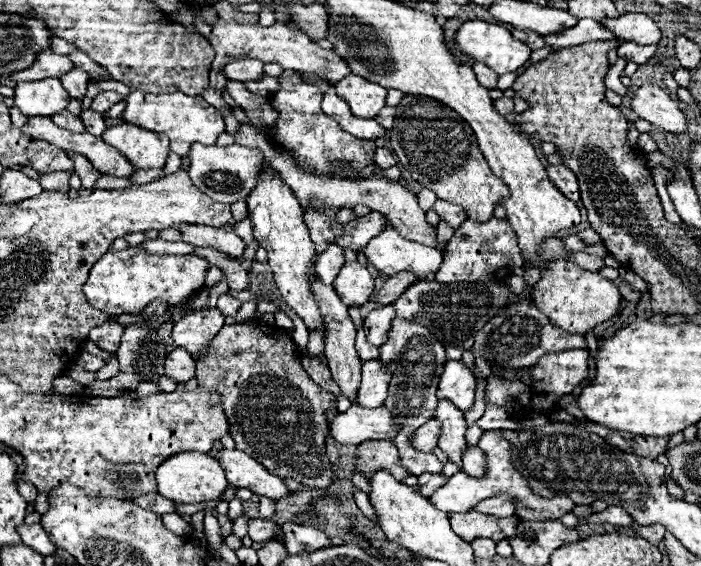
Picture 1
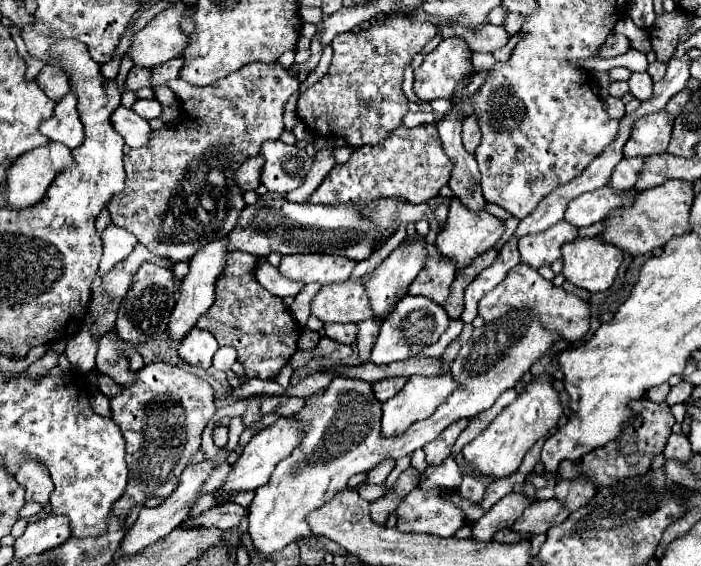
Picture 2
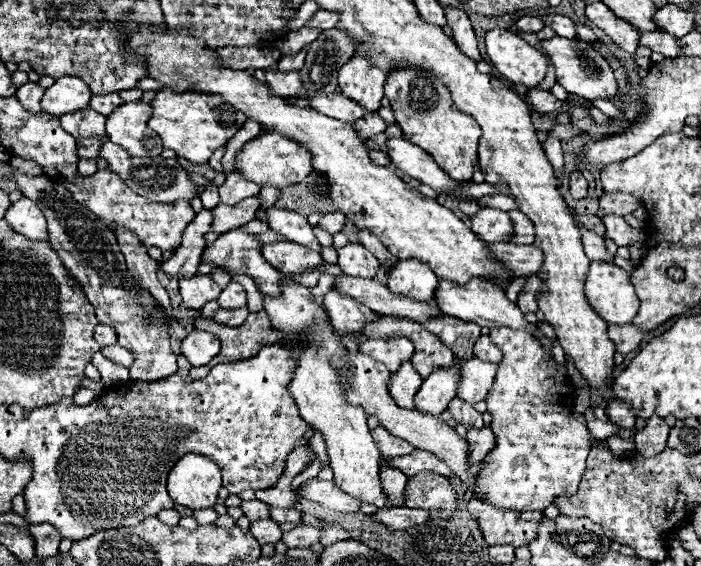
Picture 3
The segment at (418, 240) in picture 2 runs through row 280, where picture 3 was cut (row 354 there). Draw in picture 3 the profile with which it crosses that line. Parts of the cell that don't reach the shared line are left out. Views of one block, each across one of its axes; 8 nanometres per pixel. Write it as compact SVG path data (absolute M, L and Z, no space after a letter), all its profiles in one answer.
M390 338L390 340L366 340L360 344L360 352L380 360L388 366L390 372L396 372L402 362L410 360L414 354L414 344L408 338Z

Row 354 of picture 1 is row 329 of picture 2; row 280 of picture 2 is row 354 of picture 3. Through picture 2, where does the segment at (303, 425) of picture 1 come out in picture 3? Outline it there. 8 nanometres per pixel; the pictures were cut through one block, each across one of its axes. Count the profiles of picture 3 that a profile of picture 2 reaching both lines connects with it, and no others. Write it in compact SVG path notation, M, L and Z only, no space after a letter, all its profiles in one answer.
M266 312L250 314L240 328L228 328L224 324L216 324L216 320L200 314L194 318L194 330L204 330L218 336L222 348L220 348L220 356L216 356L212 364L190 370L190 378L204 378L216 364L222 362L240 362L254 358L264 346L272 344L274 340L280 340L280 332L272 328L272 322Z

